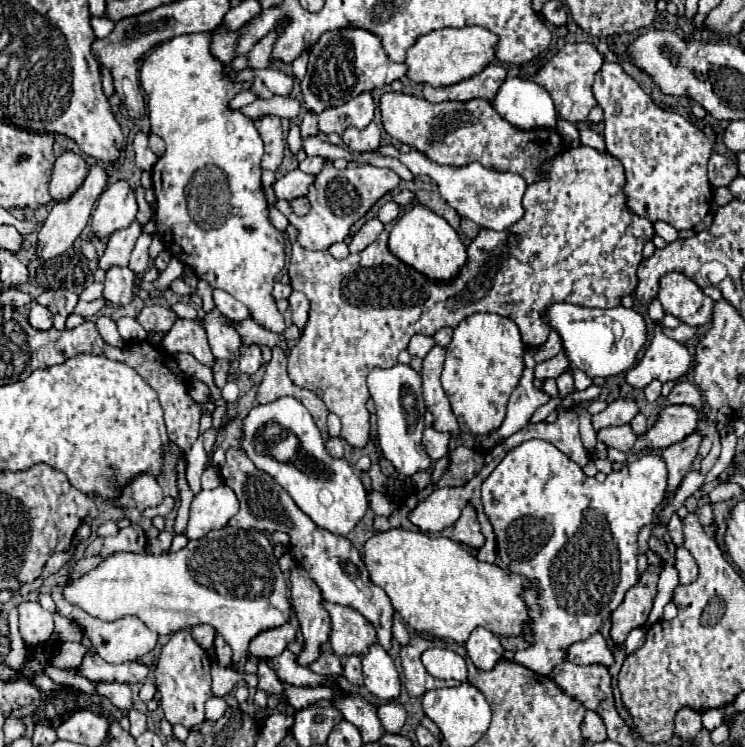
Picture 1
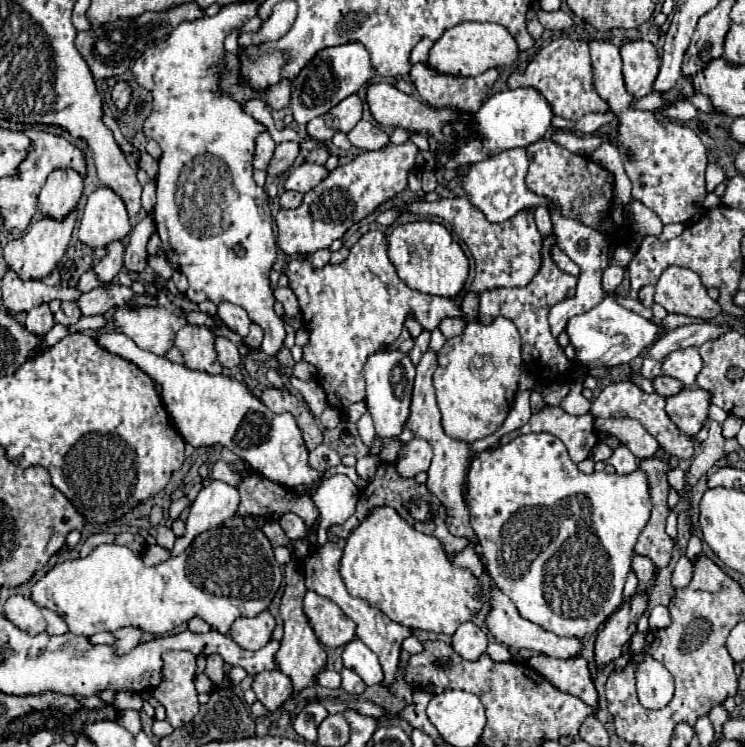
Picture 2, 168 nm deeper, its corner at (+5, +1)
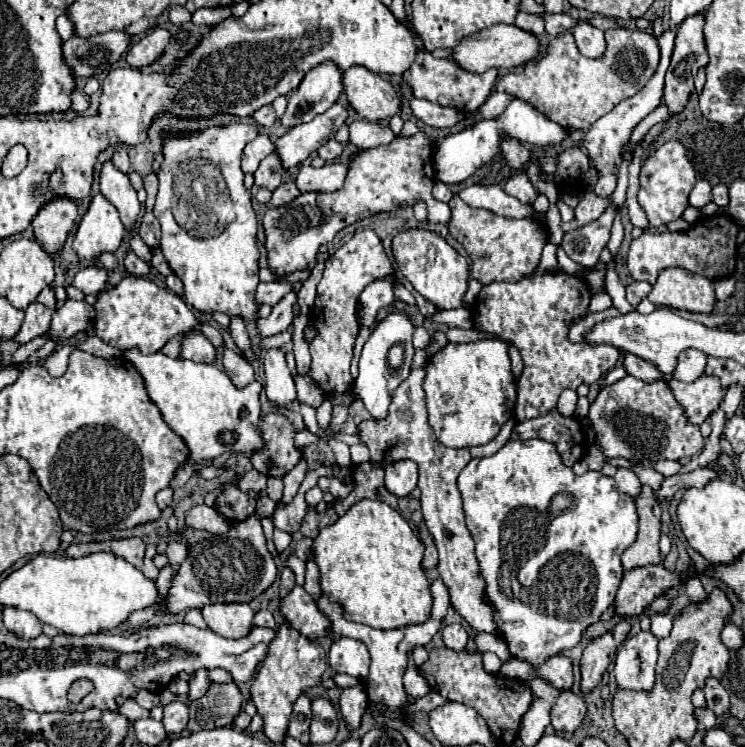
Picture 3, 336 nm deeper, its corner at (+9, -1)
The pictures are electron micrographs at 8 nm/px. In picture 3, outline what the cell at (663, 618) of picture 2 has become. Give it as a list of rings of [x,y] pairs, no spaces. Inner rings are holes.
[[[654,615],[652,617],[652,633],[658,639],[664,639],[666,635],[670,635],[672,629],[672,619],[668,615]]]

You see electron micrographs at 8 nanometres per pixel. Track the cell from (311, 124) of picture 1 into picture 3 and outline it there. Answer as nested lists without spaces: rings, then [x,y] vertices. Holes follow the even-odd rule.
[[[270,153],[266,159],[262,159],[258,169],[254,171],[254,181],[256,181],[254,185],[274,191],[282,183],[282,175],[284,175],[284,169],[278,155]]]

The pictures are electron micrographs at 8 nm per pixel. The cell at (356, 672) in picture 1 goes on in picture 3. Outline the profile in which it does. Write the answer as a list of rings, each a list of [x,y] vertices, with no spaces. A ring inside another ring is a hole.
[[[362,685],[348,687],[348,689],[342,691],[342,697],[340,697],[340,715],[344,717],[346,727],[350,731],[360,727],[360,719],[362,719],[366,707],[368,707],[368,699],[366,699],[366,693],[364,693]]]

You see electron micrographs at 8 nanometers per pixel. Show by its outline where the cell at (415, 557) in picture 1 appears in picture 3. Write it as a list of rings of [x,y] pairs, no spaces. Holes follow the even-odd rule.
[[[362,499],[354,503],[336,523],[322,527],[312,543],[312,561],[320,569],[322,593],[344,609],[344,619],[364,623],[374,629],[396,629],[412,623],[424,623],[428,619],[432,597],[426,573],[420,569],[422,553],[422,541],[414,535],[402,515],[376,499]]]

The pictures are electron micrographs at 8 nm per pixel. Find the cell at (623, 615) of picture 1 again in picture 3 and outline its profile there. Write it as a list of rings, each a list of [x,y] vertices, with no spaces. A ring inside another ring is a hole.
[[[618,621],[606,635],[602,635],[600,639],[592,641],[582,655],[580,661],[580,691],[586,695],[590,693],[602,679],[604,671],[608,669],[608,665],[612,663],[618,645],[626,639],[626,635],[630,633],[630,623],[628,621]]]

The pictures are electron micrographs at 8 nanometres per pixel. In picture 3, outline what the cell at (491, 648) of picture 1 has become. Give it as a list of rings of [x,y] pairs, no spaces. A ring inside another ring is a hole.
[[[454,623],[454,625],[446,625],[442,629],[442,639],[444,639],[444,645],[448,649],[454,649],[454,651],[462,651],[468,643],[468,633],[462,625]]]

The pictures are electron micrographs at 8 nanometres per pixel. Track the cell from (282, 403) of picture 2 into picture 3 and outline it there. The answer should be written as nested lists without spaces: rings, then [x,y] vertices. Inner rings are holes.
[[[266,415],[260,421],[264,447],[250,459],[254,469],[266,477],[284,477],[302,459],[302,451],[294,445],[294,433],[294,427],[284,415]]]

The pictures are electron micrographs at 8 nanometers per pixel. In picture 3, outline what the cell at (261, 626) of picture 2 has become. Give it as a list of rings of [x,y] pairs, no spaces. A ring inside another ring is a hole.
[[[210,603],[210,607],[202,607],[200,613],[214,633],[228,639],[248,635],[254,617],[248,603]]]

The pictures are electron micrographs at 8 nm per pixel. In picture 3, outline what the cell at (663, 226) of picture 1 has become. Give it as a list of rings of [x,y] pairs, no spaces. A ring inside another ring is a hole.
[[[642,143],[636,145],[634,149],[634,159],[630,163],[630,187],[626,195],[626,205],[628,205],[628,215],[634,227],[642,227],[644,231],[648,229],[648,219],[644,217],[644,211],[636,199],[638,193],[638,173],[640,173],[640,161],[642,161]]]

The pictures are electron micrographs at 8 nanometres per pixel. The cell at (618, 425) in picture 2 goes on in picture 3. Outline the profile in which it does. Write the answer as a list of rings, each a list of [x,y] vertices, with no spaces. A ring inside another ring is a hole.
[[[658,461],[652,465],[656,471],[660,471],[664,477],[670,477],[670,475],[676,475],[680,471],[680,463],[678,461]]]

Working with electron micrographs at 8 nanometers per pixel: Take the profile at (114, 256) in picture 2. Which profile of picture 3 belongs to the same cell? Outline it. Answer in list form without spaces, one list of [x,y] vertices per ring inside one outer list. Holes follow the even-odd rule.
[[[86,267],[74,277],[72,285],[78,287],[84,295],[96,295],[106,287],[106,277],[108,277],[106,269],[102,269],[102,267]]]

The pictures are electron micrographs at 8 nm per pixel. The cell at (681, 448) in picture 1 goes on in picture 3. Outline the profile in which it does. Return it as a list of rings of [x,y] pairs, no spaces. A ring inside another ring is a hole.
[[[642,487],[640,497],[636,499],[638,511],[638,537],[636,541],[622,553],[624,571],[662,563],[662,555],[658,549],[660,541],[660,503],[654,499],[650,487]]]

